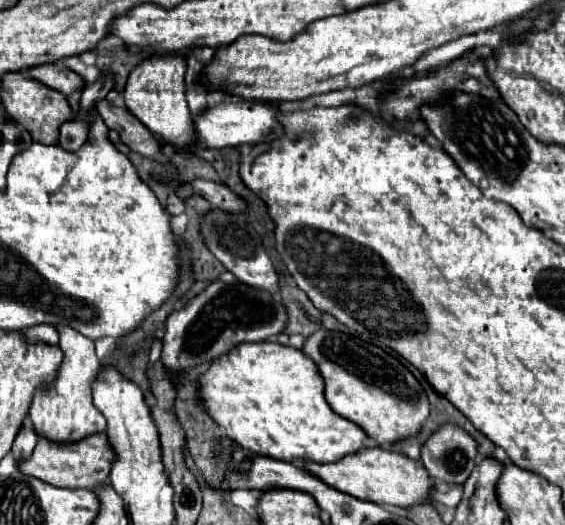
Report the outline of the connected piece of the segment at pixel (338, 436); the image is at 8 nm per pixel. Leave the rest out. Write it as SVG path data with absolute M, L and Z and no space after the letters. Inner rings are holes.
M245 342L219 356L211 362L209 370L197 378L197 396L203 410L217 422L217 426L223 428L225 436L251 454L261 454L283 462L315 460L323 464L365 448L365 434L361 428L357 428L351 420L343 420L329 408L323 396L323 380L317 366L301 350L279 342Z

